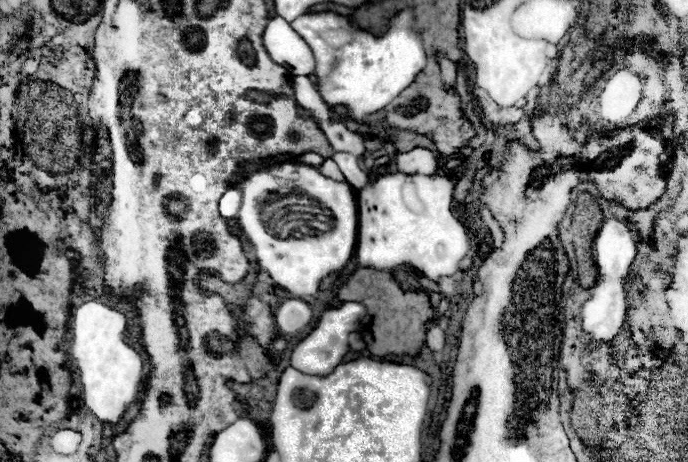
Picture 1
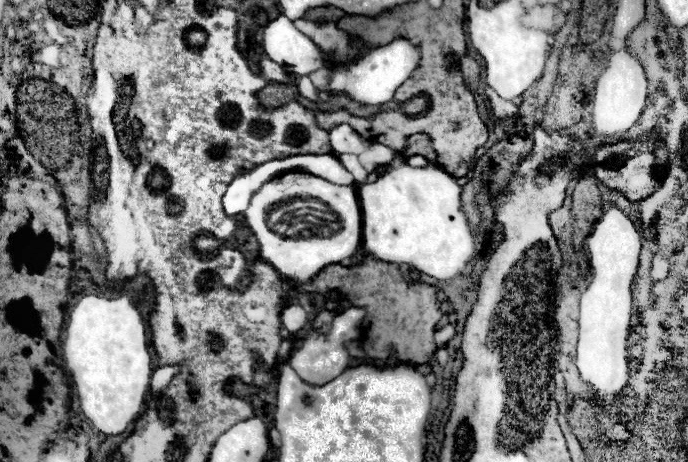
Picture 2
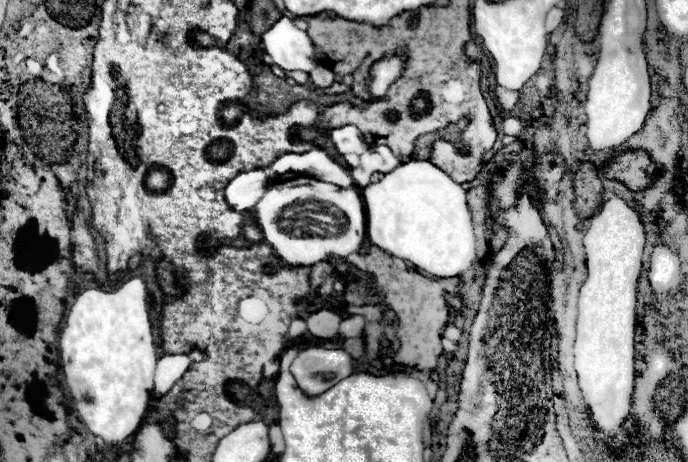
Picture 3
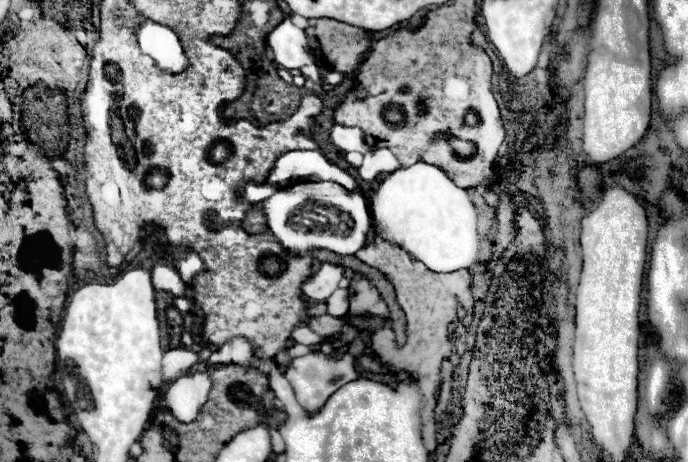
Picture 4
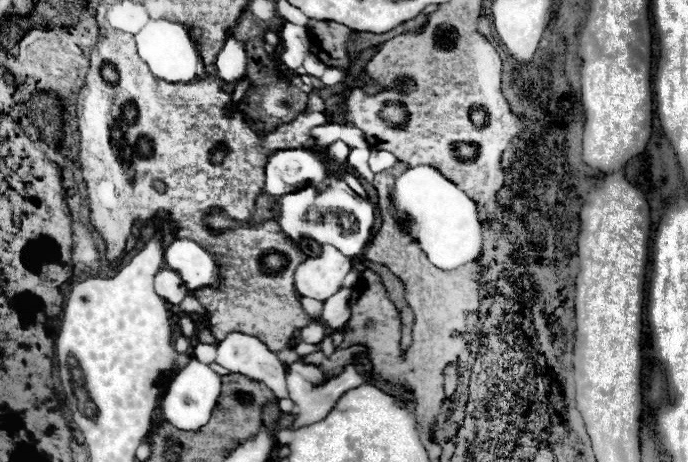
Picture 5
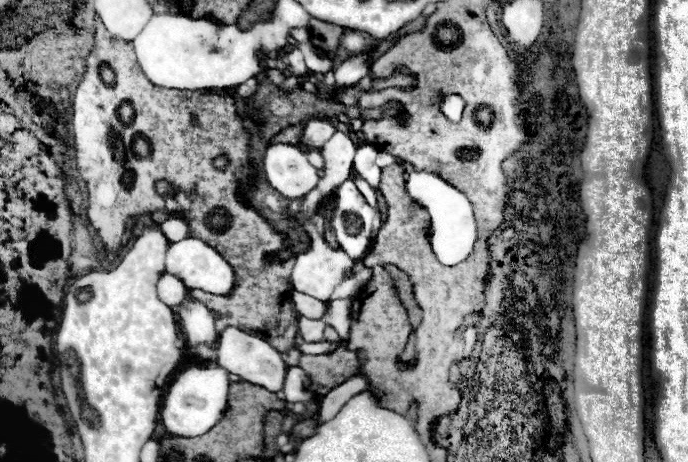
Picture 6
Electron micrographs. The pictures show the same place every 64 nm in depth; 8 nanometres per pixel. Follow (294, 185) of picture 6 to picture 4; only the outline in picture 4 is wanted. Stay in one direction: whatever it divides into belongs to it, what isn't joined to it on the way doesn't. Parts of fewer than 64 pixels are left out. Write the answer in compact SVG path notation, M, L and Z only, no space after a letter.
M292 150L292 152L284 152L284 154L280 154L280 156L276 158L276 164L274 164L274 168L270 170L270 174L268 174L268 178L266 178L264 184L260 184L260 186L246 186L246 188L244 188L244 196L246 196L250 202L260 202L260 200L272 196L276 190L286 188L286 186L290 186L292 182L298 182L298 180L308 180L308 182L334 180L334 182L346 186L348 190L358 190L358 184L356 184L354 176L350 176L346 170L338 168L336 164L328 162L326 156L324 156L320 150L302 150L302 152Z

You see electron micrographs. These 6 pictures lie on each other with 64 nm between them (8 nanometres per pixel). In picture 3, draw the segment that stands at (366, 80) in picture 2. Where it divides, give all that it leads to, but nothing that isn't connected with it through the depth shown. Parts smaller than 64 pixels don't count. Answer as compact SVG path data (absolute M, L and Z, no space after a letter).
M392 58L392 60L382 60L378 64L372 66L372 98L384 98L388 92L388 86L400 76L400 72L404 70L404 64L400 58Z

